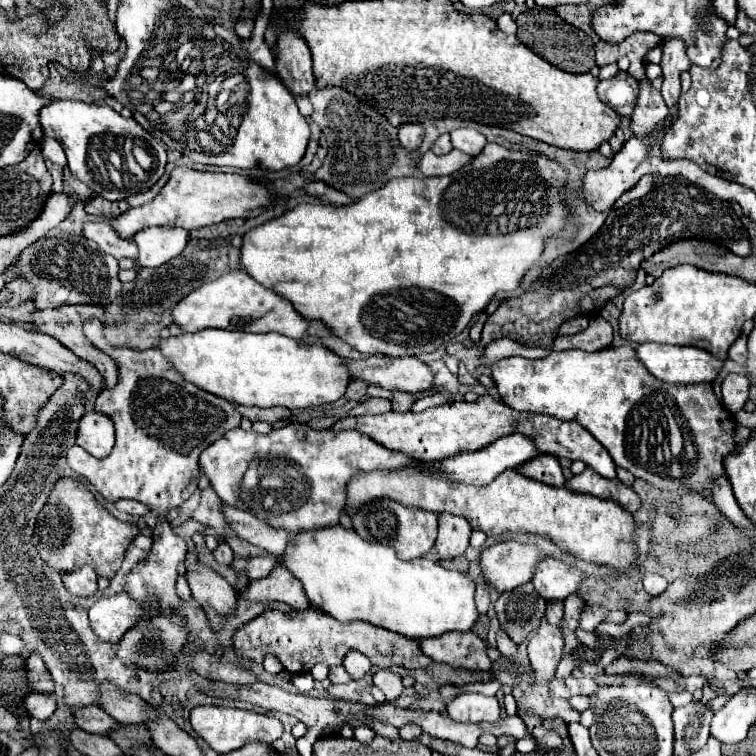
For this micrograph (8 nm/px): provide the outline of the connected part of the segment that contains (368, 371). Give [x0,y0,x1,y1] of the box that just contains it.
[344,355,432,393]

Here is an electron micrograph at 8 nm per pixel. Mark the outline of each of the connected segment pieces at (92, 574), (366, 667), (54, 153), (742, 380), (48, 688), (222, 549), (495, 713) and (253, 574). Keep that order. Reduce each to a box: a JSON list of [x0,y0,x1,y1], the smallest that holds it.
[[62,565,98,597],[344,651,372,679],[40,137,66,165],[722,373,750,413],[26,651,54,693],[212,543,232,567],[448,693,500,723],[248,555,278,579]]

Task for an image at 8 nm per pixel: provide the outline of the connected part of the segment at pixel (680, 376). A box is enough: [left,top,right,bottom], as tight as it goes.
[636,343,722,383]

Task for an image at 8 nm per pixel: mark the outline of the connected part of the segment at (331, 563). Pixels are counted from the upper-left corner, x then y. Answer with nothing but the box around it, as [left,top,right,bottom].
[282,525,480,639]

